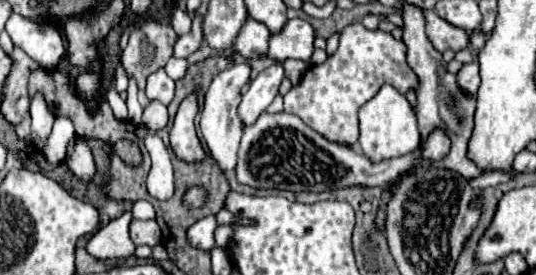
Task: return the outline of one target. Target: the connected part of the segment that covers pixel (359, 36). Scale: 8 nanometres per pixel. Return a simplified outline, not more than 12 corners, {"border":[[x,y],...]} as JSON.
{"border":[[350,24],[284,110],[354,146],[358,110],[418,90],[406,44]]}

